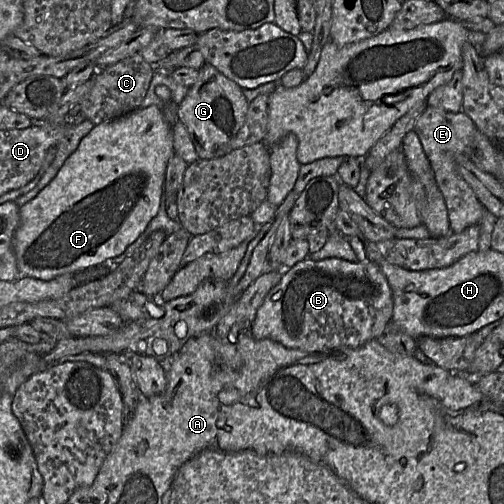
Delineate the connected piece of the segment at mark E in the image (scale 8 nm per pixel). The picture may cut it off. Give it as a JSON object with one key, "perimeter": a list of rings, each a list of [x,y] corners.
{"perimeter":[[[426,105],[415,121],[413,131],[421,142],[436,184],[443,195],[448,211],[450,233],[459,234],[468,227],[478,224],[485,209],[470,186],[459,175],[454,161],[456,154],[465,153],[469,157],[469,150],[477,131],[472,120],[462,111],[452,113]]]}

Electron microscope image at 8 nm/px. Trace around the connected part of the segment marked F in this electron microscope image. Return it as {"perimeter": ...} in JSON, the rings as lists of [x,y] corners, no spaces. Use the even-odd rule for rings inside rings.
{"perimeter":[[[154,105],[148,106],[146,108],[138,108],[135,111],[126,114],[124,116],[121,116],[117,119],[106,121],[101,124],[95,125],[94,128],[87,134],[79,143],[79,146],[77,149],[67,158],[67,160],[64,162],[63,166],[57,173],[57,175],[54,177],[54,179],[45,186],[36,197],[34,197],[32,200],[30,200],[27,204],[25,204],[23,207],[20,208],[20,222],[19,226],[15,232],[14,239],[13,239],[13,250],[16,256],[17,261],[17,267],[19,271],[19,277],[32,277],[43,281],[51,280],[57,276],[63,275],[63,274],[76,274],[78,272],[82,272],[88,268],[94,267],[94,266],[108,266],[109,262],[114,259],[115,257],[121,255],[126,248],[131,245],[136,239],[145,231],[147,225],[149,222],[157,215],[159,208],[160,208],[160,202],[163,194],[163,185],[165,180],[165,174],[168,162],[170,159],[174,156],[174,144],[173,144],[173,134],[172,134],[172,127],[165,119],[162,112]]]}

